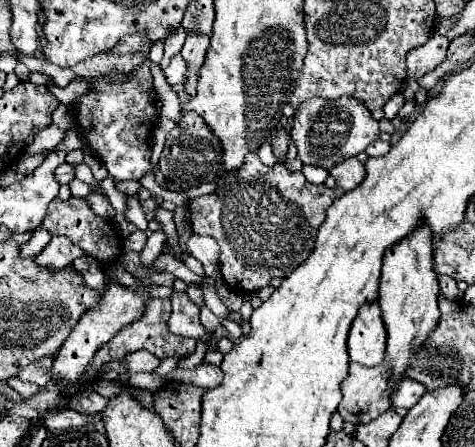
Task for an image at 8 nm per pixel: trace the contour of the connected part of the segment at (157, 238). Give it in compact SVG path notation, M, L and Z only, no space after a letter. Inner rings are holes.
M154 231L149 237L147 237L147 243L145 243L145 249L141 253L140 260L141 265L145 267L151 267L153 261L159 257L159 253L163 251L163 243L166 240L166 235L163 231Z

